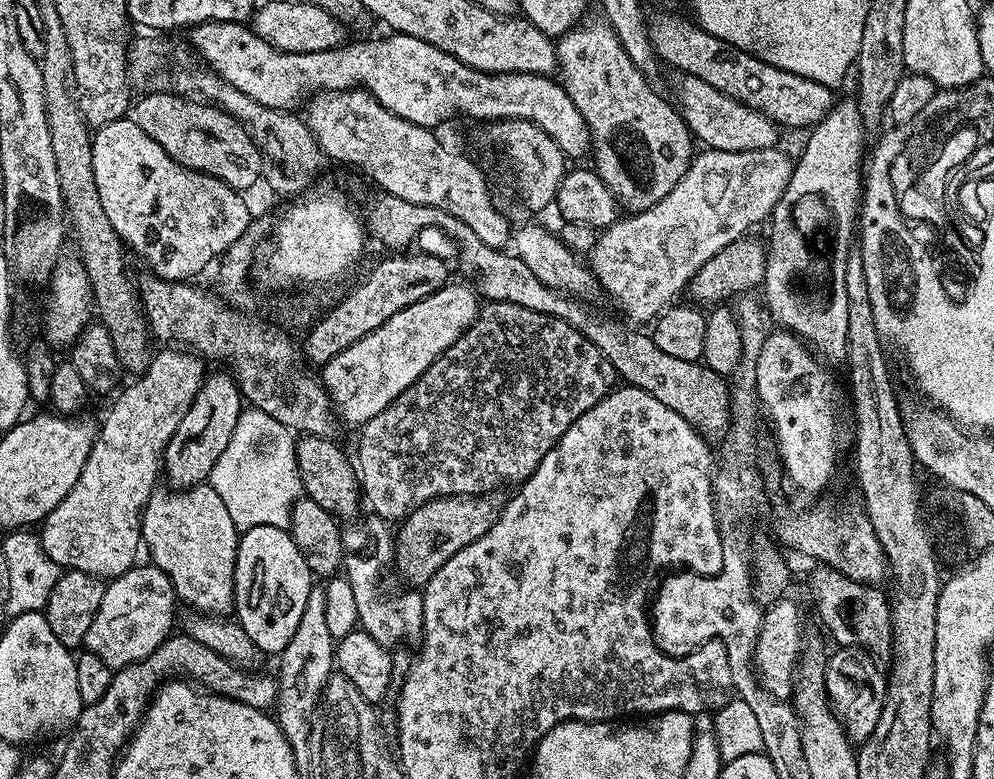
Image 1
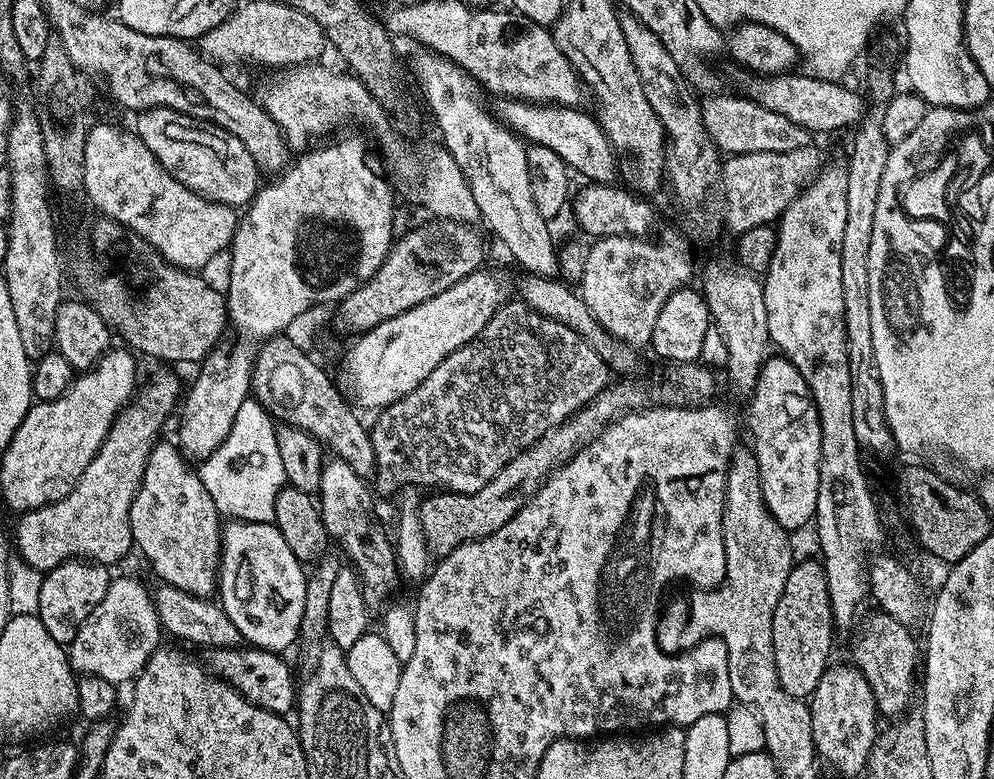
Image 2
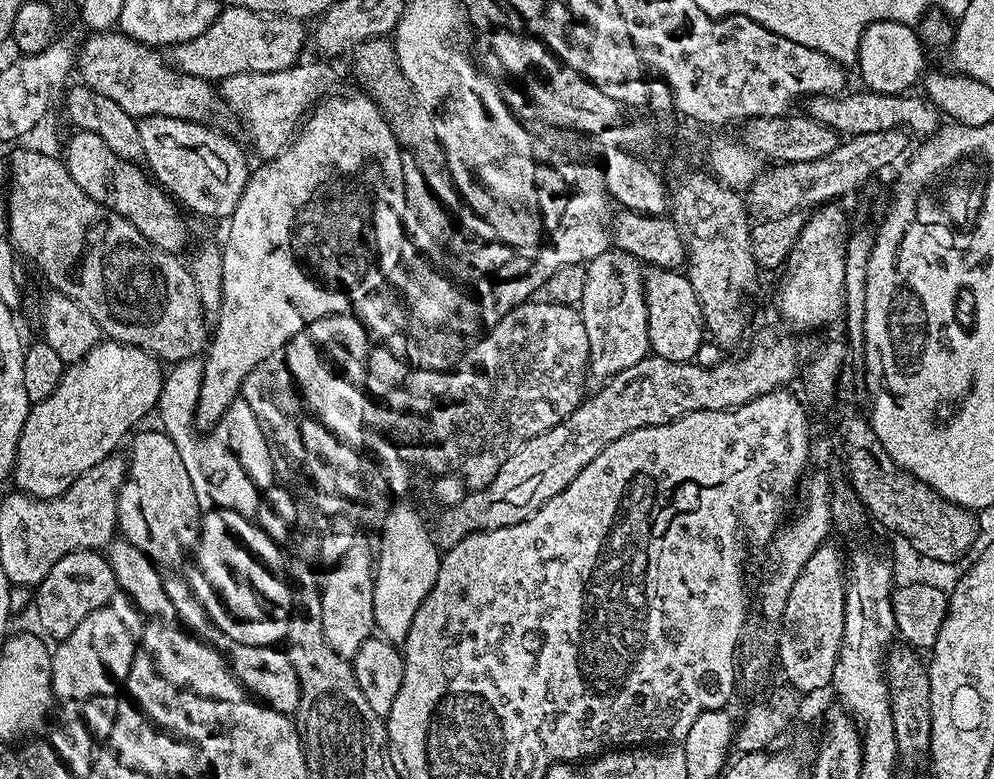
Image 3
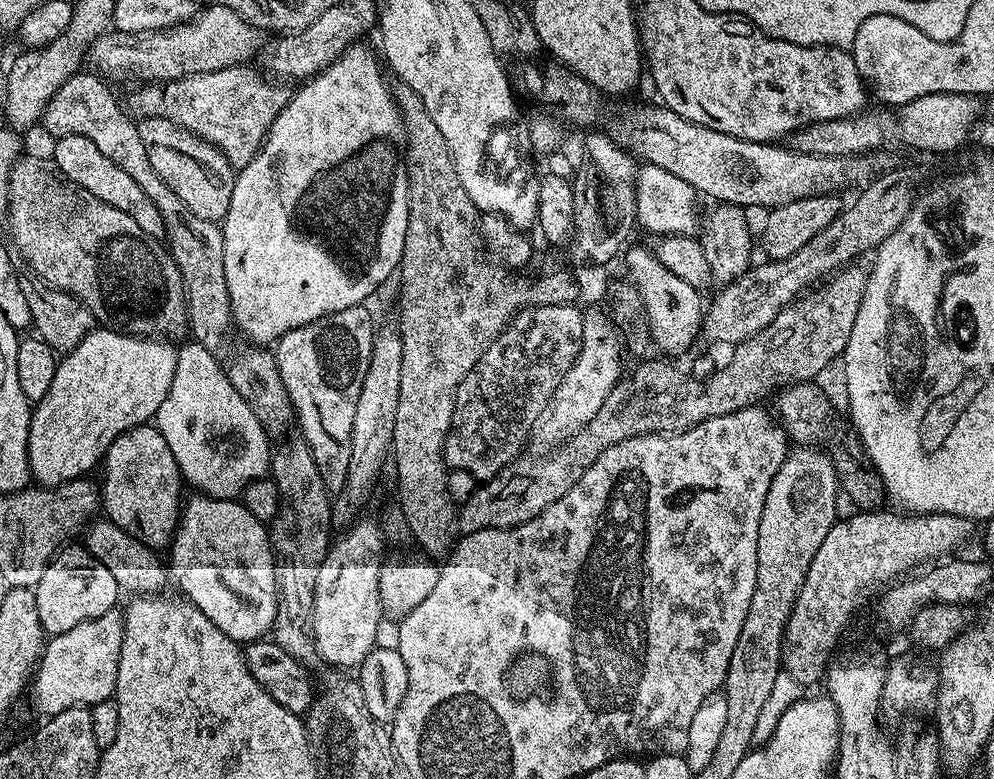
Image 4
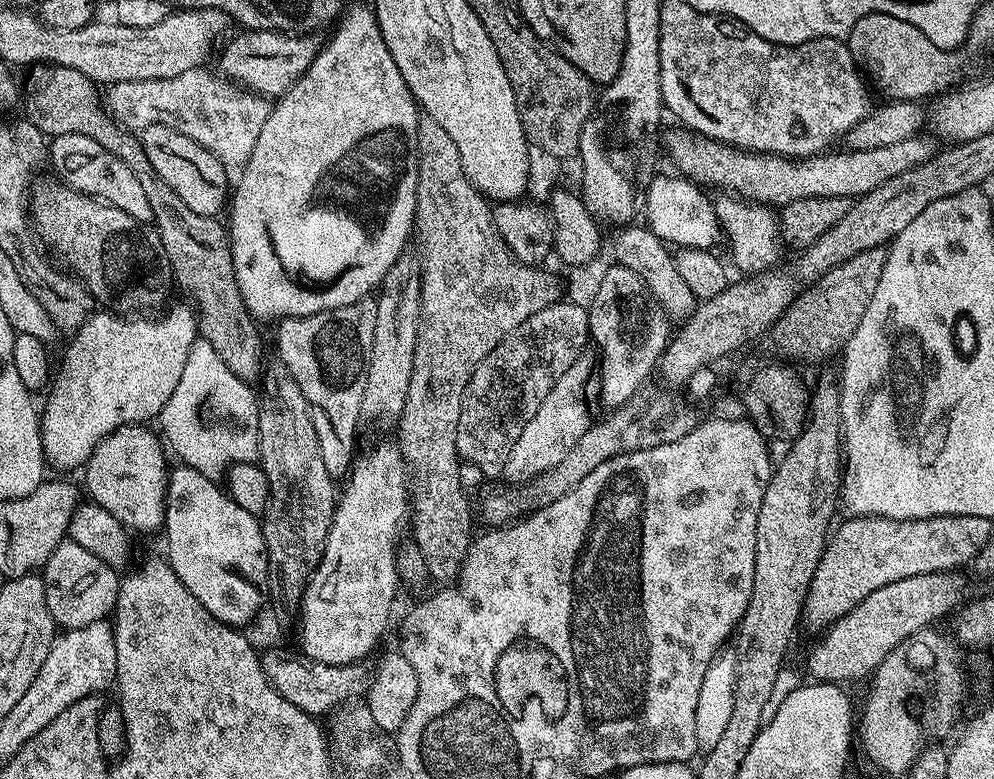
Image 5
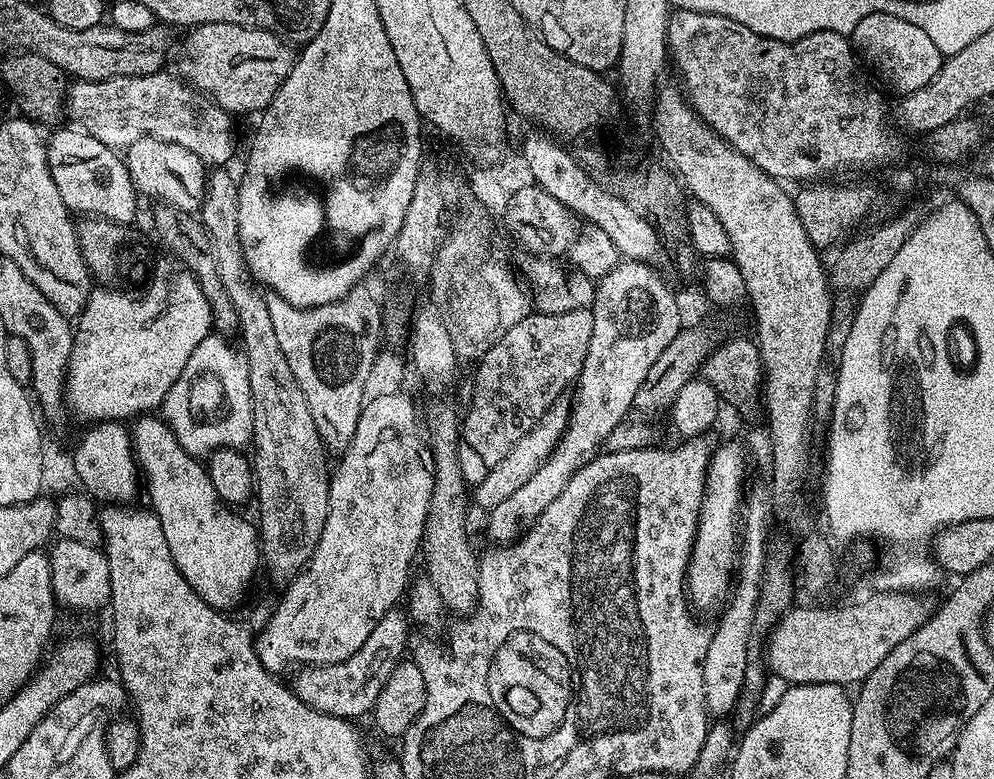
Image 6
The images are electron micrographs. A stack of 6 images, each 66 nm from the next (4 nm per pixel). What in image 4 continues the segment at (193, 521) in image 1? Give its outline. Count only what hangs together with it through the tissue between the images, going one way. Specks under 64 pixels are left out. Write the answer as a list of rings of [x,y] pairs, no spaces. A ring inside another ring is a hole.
[[[151,423],[140,424],[121,434],[108,447],[102,461],[102,512],[126,534],[138,538],[147,548],[167,549],[171,545],[182,519],[180,467],[162,438]]]

